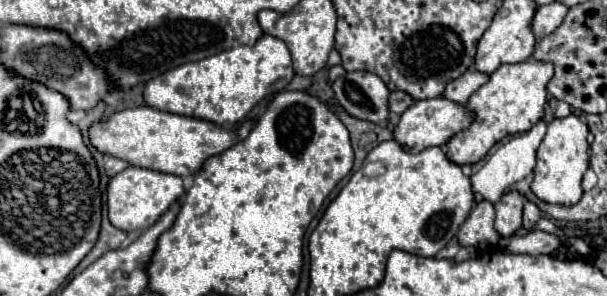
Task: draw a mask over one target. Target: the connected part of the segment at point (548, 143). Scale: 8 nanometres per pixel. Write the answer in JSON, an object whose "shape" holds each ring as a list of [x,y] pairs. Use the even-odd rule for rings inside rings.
{"shape":[[[575,114],[567,118],[555,118],[547,126],[547,134],[537,148],[537,166],[535,166],[535,180],[531,190],[537,198],[551,202],[551,204],[565,204],[573,206],[579,202],[581,178],[583,172],[589,168],[589,144],[587,144],[587,124],[581,122]]]}

